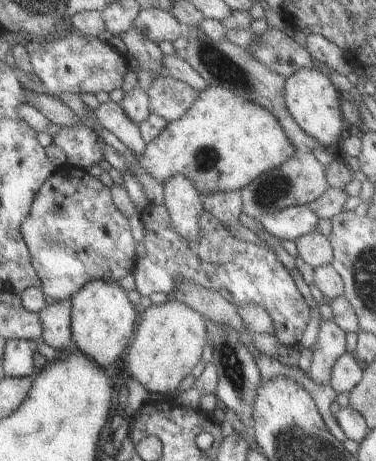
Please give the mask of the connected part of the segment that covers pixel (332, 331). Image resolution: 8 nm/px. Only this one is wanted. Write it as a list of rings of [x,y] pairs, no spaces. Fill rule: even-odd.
[[[320,320],[316,343],[311,347],[311,362],[304,375],[315,384],[328,384],[331,367],[345,349],[345,331],[332,320]]]

